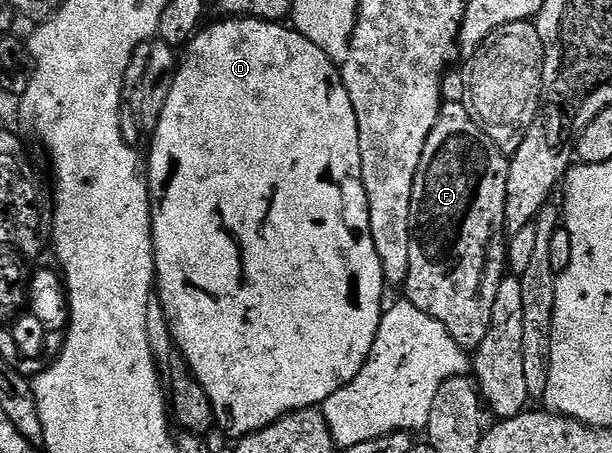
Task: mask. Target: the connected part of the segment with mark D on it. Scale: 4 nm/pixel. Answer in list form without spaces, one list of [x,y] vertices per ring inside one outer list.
[[[224,17],[221,23],[209,22],[201,26],[196,36],[186,48],[186,54],[182,62],[176,68],[176,74],[172,77],[172,88],[168,90],[166,105],[162,109],[162,117],[156,126],[156,132],[151,135],[152,152],[146,155],[146,182],[148,184],[148,201],[152,209],[152,256],[156,259],[154,291],[161,301],[162,309],[168,319],[169,333],[172,335],[173,344],[180,350],[182,357],[188,363],[188,370],[196,378],[198,385],[206,393],[206,397],[212,406],[212,418],[224,426],[228,435],[243,437],[261,431],[263,427],[269,427],[274,421],[281,419],[283,415],[289,415],[291,411],[301,411],[307,407],[319,408],[338,389],[342,389],[362,369],[362,365],[368,360],[370,349],[374,345],[374,337],[378,333],[378,325],[382,314],[380,302],[384,299],[384,287],[386,280],[382,273],[382,261],[378,261],[378,249],[374,249],[374,237],[370,233],[370,205],[366,197],[366,189],[362,181],[362,153],[358,145],[358,117],[354,117],[354,105],[350,105],[350,93],[346,93],[346,85],[340,76],[340,67],[314,41],[310,41],[291,25],[285,25],[280,21],[271,19],[253,19],[251,17]]]

